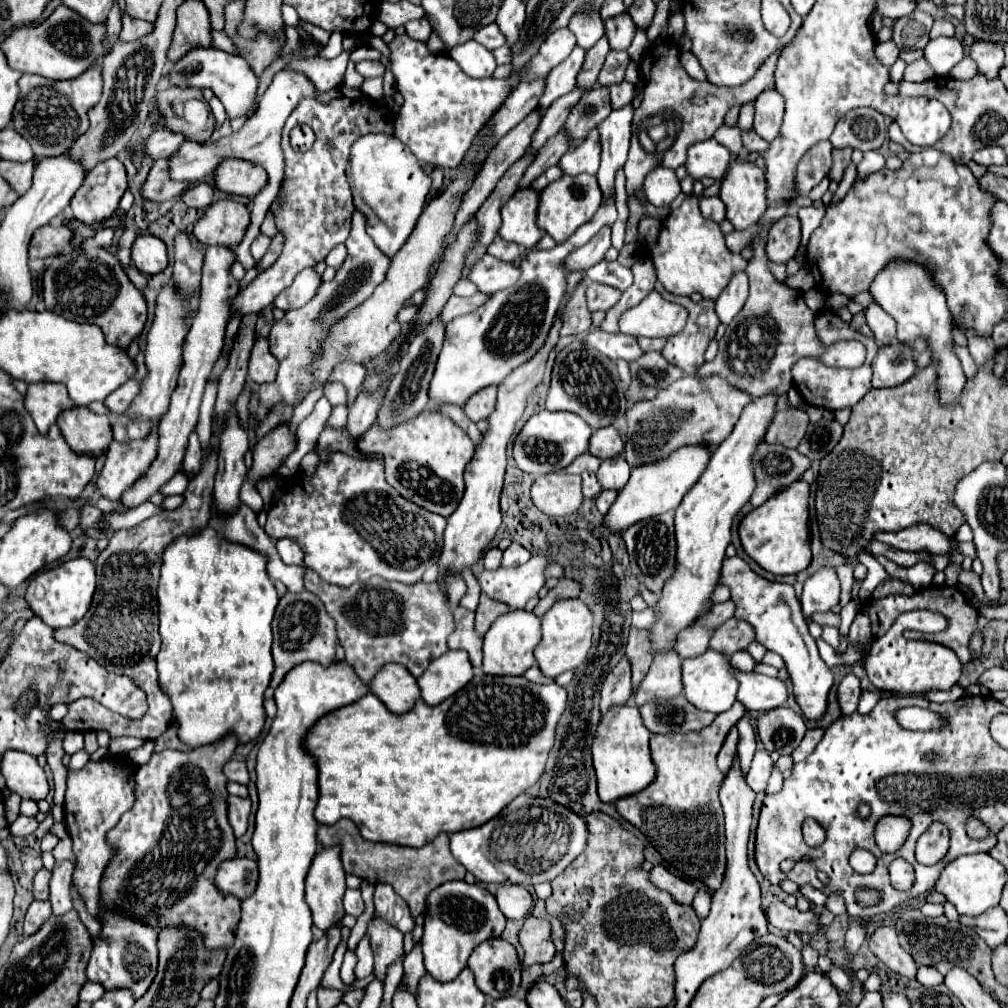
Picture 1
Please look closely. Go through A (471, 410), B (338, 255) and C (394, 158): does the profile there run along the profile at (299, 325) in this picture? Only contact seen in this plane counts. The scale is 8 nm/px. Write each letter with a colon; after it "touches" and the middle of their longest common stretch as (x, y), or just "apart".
A: apart
B: touches (345, 257)
C: touches (370, 236)

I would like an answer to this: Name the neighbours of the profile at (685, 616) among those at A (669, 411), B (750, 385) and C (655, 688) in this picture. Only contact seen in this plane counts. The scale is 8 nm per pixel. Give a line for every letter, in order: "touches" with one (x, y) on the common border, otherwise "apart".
A: touches (733, 426)
B: touches (766, 394)
C: touches (663, 651)

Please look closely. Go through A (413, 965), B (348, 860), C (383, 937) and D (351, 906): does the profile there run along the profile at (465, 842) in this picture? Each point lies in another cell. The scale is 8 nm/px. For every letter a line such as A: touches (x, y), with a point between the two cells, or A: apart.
A: apart
B: touches (454, 856)
C: apart
D: apart

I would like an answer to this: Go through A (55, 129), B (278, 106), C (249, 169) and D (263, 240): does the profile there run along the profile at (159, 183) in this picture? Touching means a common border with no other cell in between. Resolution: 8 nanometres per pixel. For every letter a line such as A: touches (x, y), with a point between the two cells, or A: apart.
A: apart
B: touches (176, 179)
C: apart
D: apart

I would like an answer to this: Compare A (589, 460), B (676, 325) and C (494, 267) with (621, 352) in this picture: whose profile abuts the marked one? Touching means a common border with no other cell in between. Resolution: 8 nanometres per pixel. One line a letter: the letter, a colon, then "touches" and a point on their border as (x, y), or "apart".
A: apart
B: touches (627, 334)
C: apart

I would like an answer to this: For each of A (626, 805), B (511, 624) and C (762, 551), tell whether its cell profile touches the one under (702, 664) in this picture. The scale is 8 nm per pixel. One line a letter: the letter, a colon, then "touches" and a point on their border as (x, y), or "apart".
A: touches (726, 710)
B: apart
C: apart

